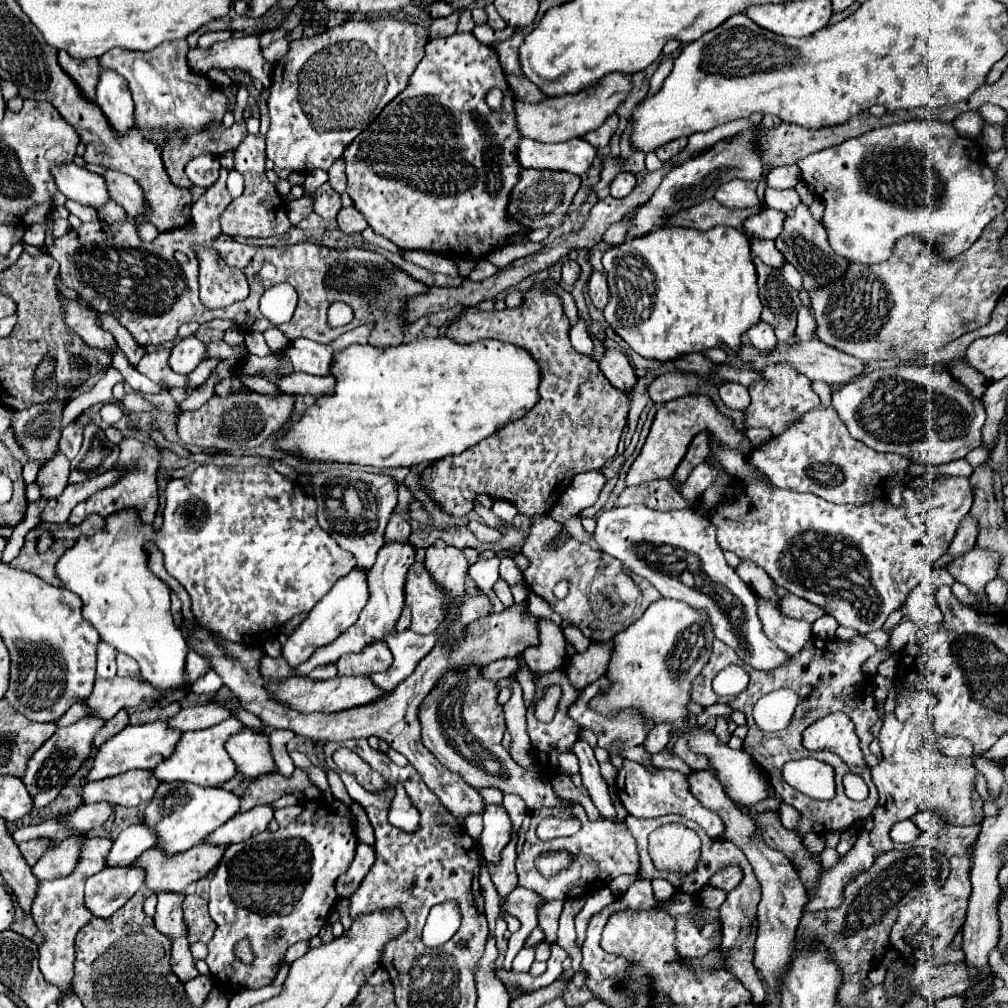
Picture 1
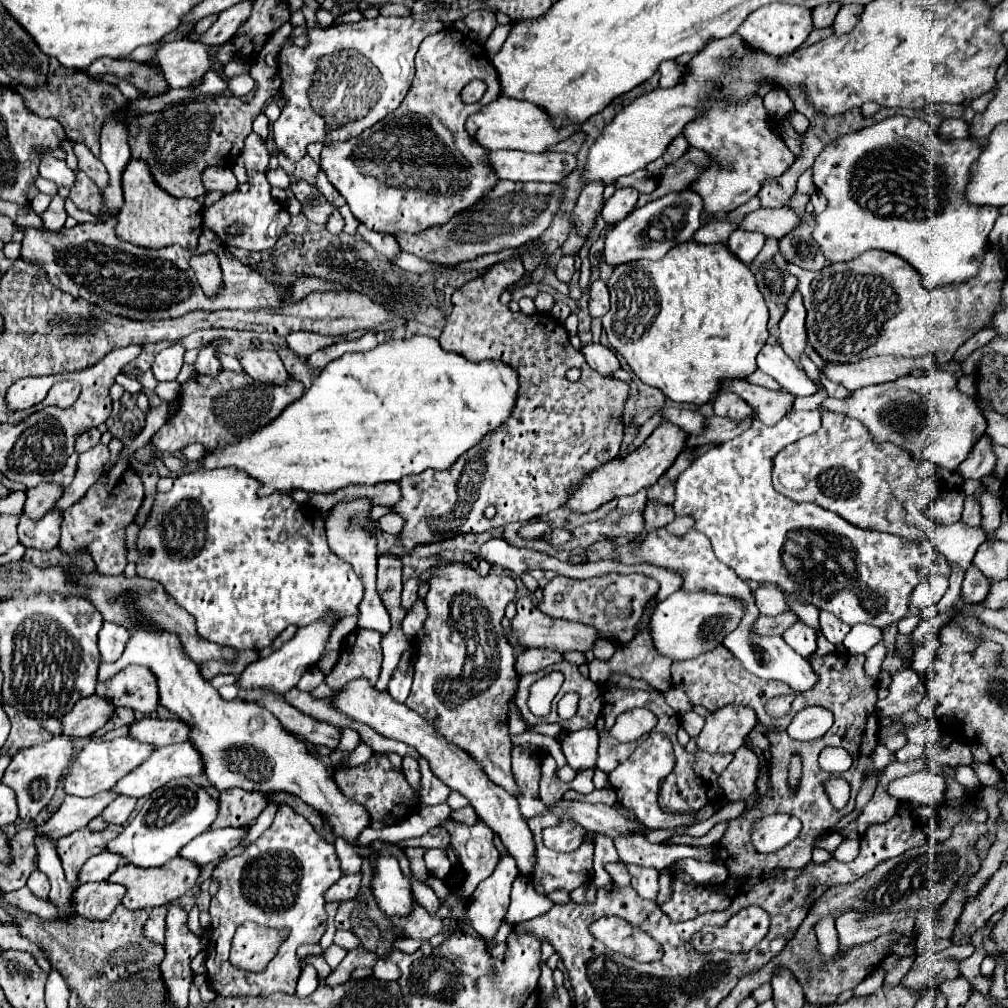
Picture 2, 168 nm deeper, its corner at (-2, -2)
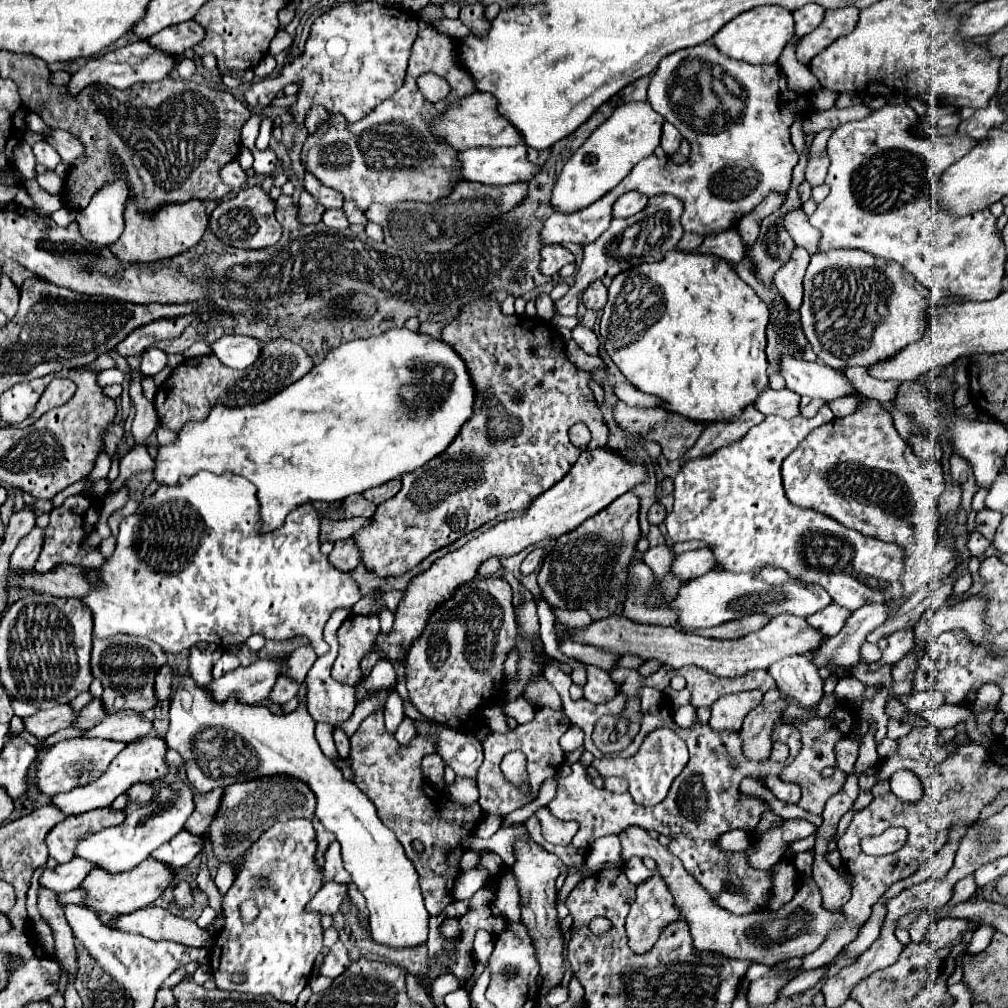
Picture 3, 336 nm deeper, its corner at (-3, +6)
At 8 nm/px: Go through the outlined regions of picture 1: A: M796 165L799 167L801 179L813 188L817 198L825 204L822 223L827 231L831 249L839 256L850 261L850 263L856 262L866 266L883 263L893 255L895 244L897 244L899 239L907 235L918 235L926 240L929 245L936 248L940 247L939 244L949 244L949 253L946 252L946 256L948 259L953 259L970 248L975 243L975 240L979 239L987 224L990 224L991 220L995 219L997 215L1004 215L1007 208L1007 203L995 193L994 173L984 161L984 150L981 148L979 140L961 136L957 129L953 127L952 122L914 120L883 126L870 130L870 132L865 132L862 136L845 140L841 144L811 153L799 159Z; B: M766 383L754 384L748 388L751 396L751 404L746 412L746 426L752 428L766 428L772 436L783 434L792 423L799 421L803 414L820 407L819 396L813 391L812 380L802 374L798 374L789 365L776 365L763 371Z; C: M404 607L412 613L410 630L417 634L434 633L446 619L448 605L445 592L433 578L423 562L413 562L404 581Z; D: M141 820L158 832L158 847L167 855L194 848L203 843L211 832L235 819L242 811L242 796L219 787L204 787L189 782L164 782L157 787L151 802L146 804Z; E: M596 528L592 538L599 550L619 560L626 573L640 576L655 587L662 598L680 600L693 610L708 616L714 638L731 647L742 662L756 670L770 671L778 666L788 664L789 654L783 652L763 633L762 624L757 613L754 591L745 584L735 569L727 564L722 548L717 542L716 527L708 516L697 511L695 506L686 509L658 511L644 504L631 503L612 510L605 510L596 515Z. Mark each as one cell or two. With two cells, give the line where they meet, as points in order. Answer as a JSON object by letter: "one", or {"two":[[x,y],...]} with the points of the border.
{"A":"one","B":"one","C":"one","D":"one","E":"one"}

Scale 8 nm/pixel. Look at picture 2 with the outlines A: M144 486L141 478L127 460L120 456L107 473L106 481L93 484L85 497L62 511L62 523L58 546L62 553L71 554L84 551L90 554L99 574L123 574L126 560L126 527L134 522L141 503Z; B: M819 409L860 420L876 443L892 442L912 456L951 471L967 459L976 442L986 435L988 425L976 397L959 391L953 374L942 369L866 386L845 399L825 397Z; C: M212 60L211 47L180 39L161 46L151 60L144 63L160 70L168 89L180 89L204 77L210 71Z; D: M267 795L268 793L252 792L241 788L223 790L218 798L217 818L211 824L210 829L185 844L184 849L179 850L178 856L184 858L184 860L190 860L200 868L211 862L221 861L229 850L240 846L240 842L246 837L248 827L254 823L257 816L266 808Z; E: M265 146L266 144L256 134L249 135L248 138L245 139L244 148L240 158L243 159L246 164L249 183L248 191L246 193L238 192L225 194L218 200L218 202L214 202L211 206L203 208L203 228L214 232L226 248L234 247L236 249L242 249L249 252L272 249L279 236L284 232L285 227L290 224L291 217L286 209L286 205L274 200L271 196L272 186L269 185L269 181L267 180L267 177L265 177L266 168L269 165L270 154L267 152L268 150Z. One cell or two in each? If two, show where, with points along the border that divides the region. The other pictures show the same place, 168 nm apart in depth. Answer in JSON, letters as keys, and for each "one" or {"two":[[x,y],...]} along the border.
{"A":"one","B":"one","C":"one","D":{"two":[[247,827],[228,826],[210,829]]},"E":"one"}

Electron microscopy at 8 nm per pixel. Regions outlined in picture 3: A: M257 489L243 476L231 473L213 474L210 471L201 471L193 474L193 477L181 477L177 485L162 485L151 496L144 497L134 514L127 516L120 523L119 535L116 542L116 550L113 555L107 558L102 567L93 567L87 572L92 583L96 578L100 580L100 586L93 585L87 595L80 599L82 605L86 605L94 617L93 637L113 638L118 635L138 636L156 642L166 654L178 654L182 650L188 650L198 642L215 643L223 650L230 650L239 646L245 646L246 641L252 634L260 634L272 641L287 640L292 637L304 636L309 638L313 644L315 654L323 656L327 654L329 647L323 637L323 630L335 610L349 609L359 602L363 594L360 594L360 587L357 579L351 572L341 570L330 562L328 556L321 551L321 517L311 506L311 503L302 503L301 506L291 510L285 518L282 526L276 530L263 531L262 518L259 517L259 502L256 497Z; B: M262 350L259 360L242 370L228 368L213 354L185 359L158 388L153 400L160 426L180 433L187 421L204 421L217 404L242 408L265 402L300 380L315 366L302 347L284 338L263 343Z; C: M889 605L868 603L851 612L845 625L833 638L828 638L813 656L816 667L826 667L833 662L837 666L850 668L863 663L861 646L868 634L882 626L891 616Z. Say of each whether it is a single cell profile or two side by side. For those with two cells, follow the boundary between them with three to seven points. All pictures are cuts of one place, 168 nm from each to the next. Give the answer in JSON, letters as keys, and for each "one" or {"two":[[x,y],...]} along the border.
{"A":"one","B":"one","C":"one"}

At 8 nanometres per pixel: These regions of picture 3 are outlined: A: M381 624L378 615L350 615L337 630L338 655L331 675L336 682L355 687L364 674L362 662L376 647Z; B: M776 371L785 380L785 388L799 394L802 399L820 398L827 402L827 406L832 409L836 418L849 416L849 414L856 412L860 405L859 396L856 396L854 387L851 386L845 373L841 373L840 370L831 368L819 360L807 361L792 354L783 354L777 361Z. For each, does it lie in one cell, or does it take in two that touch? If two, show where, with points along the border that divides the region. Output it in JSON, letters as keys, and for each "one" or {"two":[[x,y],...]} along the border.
{"A":"one","B":{"two":[[854,394],[851,393],[834,398],[827,403]]}}

